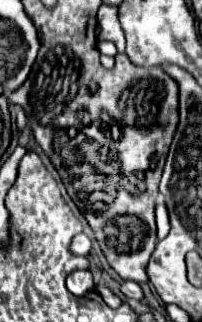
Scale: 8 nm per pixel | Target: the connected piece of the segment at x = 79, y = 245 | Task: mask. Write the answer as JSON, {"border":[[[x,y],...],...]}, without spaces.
{"border":[[[84,233],[76,235],[76,237],[72,239],[72,245],[70,245],[72,253],[76,253],[76,255],[88,255],[90,247],[92,247],[92,243],[90,243],[90,239],[88,239]]]}

